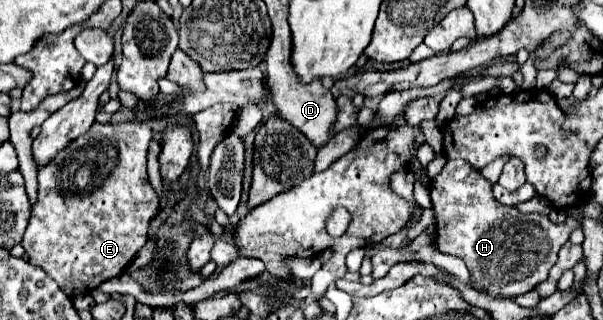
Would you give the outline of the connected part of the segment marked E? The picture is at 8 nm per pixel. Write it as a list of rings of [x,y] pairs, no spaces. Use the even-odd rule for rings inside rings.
[[[93,123],[83,137],[55,157],[55,163],[39,169],[39,201],[33,207],[21,245],[29,263],[41,267],[55,279],[59,289],[71,299],[81,293],[91,293],[101,283],[121,275],[147,243],[149,223],[157,217],[161,203],[147,177],[147,151],[151,139],[153,129],[147,123]]]

